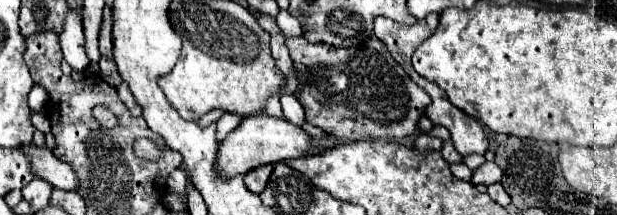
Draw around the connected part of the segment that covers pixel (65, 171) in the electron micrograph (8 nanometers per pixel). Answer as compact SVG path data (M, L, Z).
M31 141L23 145L23 151L31 155L31 171L35 171L35 177L47 179L47 183L51 183L57 189L65 189L65 191L77 189L77 177L73 169L67 163L59 161L47 145L39 147Z

